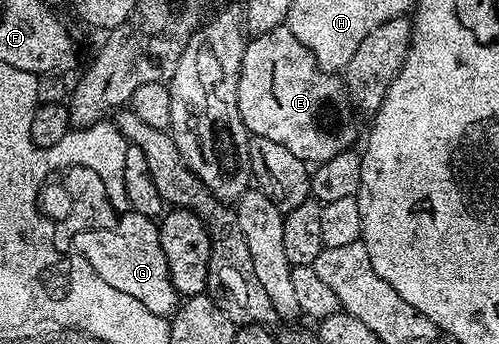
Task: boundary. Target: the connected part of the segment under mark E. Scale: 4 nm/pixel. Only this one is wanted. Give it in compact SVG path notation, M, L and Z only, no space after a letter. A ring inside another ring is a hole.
M285 25L247 42L238 82L238 108L251 136L277 141L307 165L323 163L355 146L358 127L350 120L352 104L345 82L337 74L323 71ZM333 123L334 135L330 132Z

